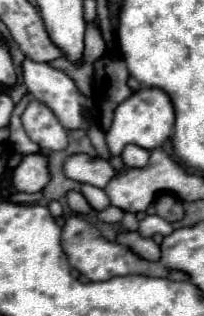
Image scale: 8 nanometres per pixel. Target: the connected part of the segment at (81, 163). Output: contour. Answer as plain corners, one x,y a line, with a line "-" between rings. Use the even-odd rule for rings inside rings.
74,154
64,162
64,174
70,180
86,182
96,188
104,188
112,180
114,168
110,166
108,160
92,158
88,154

